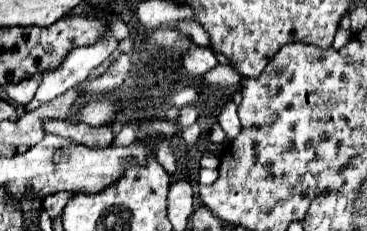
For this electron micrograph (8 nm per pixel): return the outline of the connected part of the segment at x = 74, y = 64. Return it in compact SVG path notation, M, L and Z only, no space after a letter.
M104 36L102 40L98 40L98 44L90 48L74 48L74 52L66 56L62 68L54 72L46 72L42 76L42 84L34 100L26 106L26 110L34 110L44 102L58 98L62 92L78 86L82 80L88 78L88 74L98 64L102 64L102 60L106 60L106 56L110 56L110 52L114 52L116 46L118 46L118 40L114 36Z

